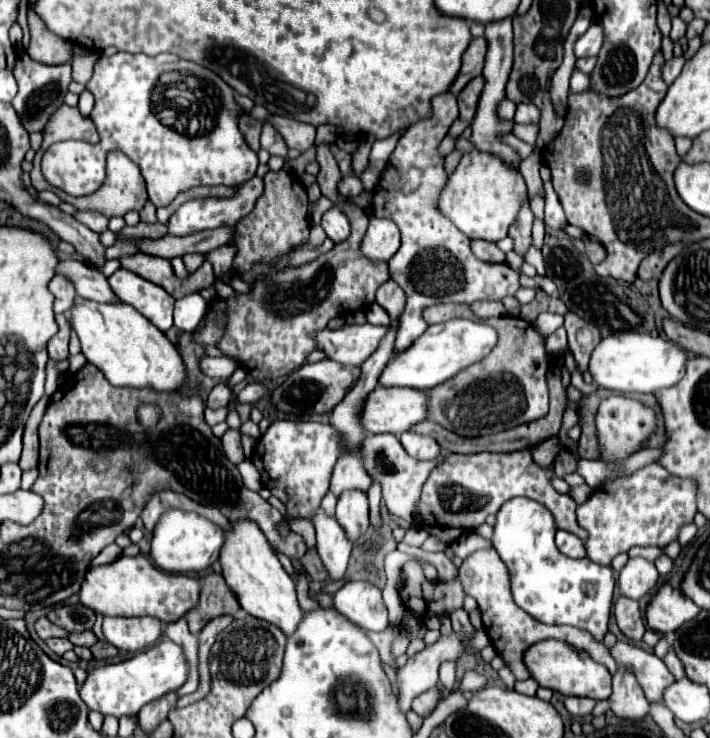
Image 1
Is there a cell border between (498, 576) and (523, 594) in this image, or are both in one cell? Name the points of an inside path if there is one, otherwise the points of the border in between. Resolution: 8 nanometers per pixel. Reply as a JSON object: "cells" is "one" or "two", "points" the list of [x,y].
{"cells":"two","points":[[491,547],[496,549],[502,562],[506,564],[510,571],[512,594],[516,604],[532,616],[532,618],[538,620],[538,622],[549,625]]}

